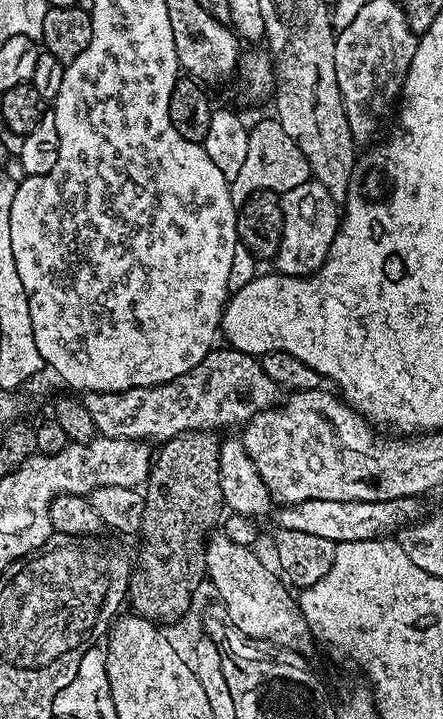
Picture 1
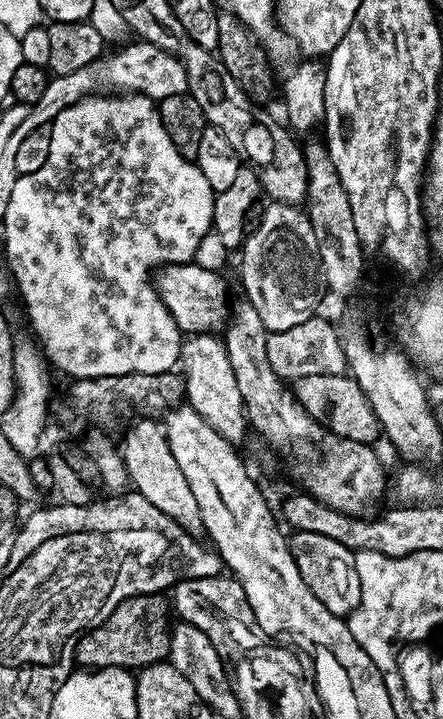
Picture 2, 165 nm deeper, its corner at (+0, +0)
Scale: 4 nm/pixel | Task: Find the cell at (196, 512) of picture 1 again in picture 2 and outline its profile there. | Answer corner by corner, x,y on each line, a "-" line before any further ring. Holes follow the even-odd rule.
141,594
126,598
97,628
90,628
76,641
75,663
84,670
126,668
139,670
148,664
163,661
170,639
170,604
160,596

